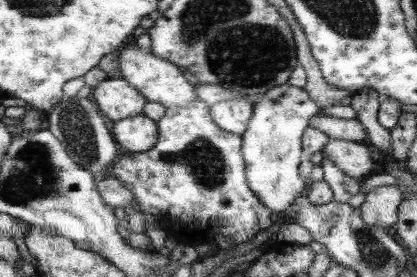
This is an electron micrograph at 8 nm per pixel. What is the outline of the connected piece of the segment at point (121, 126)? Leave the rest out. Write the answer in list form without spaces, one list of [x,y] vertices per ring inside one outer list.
[[[145,112],[112,122],[112,131],[125,151],[149,151],[158,143],[158,123],[154,119],[149,119]]]

